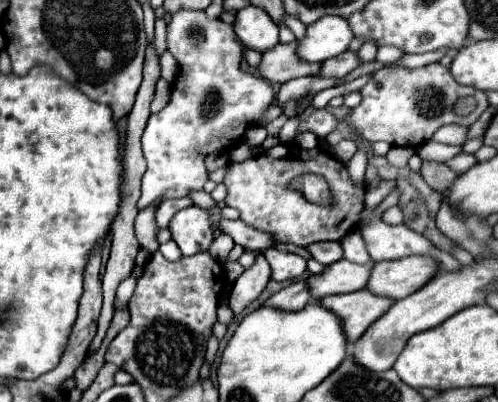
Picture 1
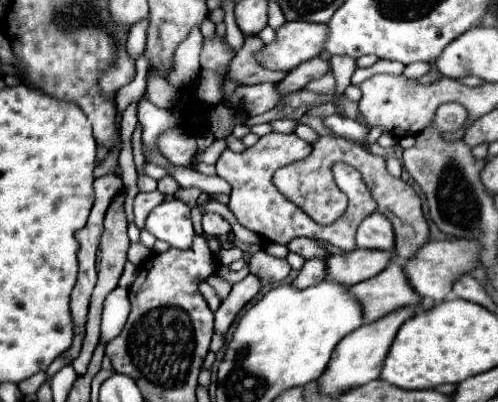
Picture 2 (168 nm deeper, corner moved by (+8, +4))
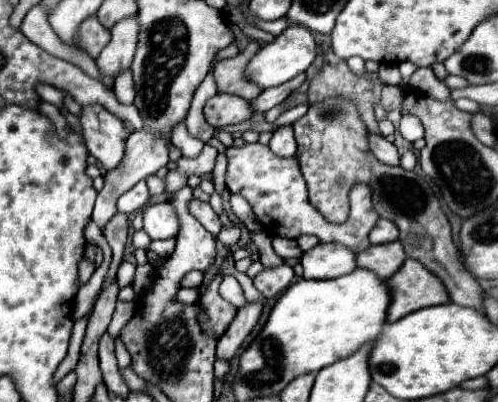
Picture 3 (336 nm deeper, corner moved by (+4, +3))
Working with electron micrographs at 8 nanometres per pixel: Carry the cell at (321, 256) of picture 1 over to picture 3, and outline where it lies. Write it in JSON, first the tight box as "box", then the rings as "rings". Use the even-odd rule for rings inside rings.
{"box":[272,236,302,258],"rings":[[[272,236],[272,248],[280,258],[300,258],[302,256],[296,240],[292,240],[292,238]]]}

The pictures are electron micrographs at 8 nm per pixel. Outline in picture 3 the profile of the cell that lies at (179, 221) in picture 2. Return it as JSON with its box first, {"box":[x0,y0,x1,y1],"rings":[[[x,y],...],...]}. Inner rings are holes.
{"box":[142,202,180,240],"rings":[[[168,202],[144,206],[142,214],[144,214],[144,232],[152,240],[172,238],[180,230],[178,220],[176,220],[176,212],[174,212],[174,208]]]}

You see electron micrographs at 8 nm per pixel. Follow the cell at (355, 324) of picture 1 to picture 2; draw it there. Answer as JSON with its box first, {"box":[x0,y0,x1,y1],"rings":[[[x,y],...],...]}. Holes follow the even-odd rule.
{"box":[348,263,420,323],"rings":[[[390,263],[376,277],[348,287],[348,293],[360,303],[364,323],[372,323],[398,307],[416,305],[420,301],[412,287],[404,283],[404,275],[400,275],[396,263]]]}

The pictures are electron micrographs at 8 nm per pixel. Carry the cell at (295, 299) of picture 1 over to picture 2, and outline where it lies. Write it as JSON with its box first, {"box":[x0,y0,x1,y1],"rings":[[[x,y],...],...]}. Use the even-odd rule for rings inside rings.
{"box":[292,259,326,289],"rings":[[[308,259],[304,267],[298,271],[298,277],[292,281],[292,287],[306,289],[322,283],[326,277],[326,261],[324,259]]]}

